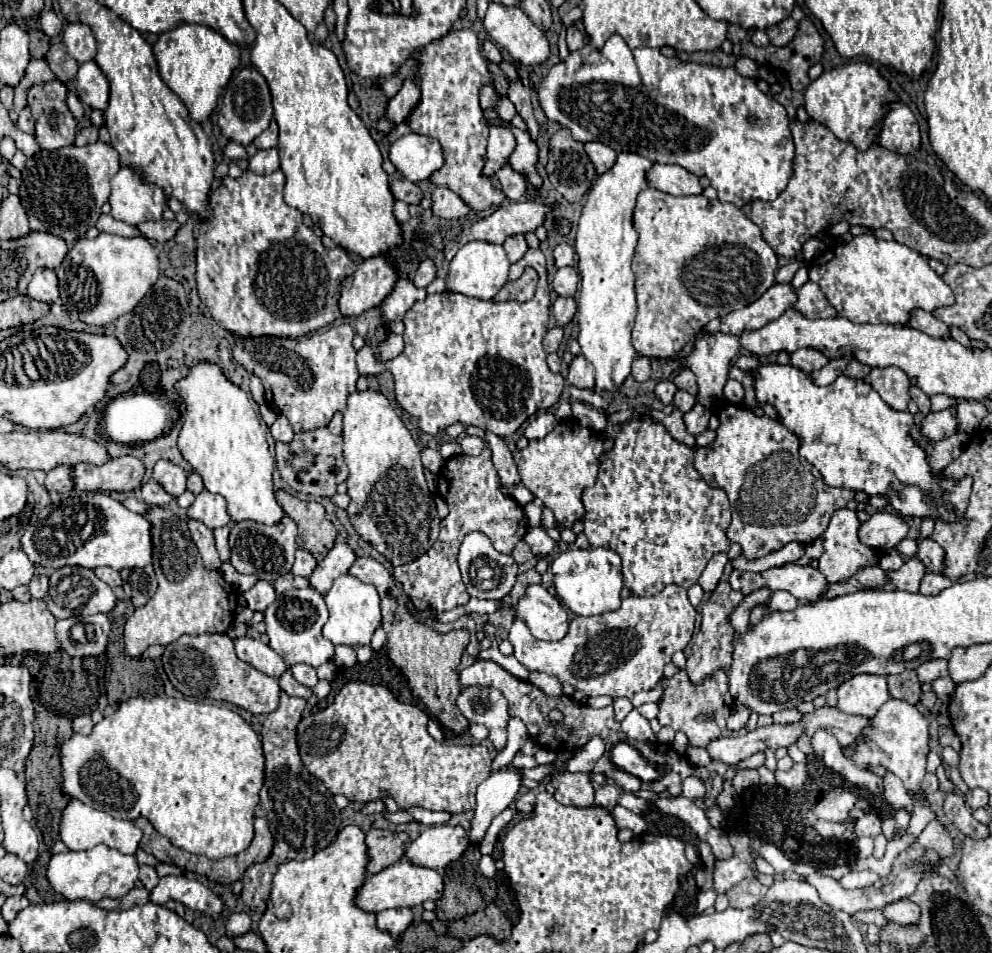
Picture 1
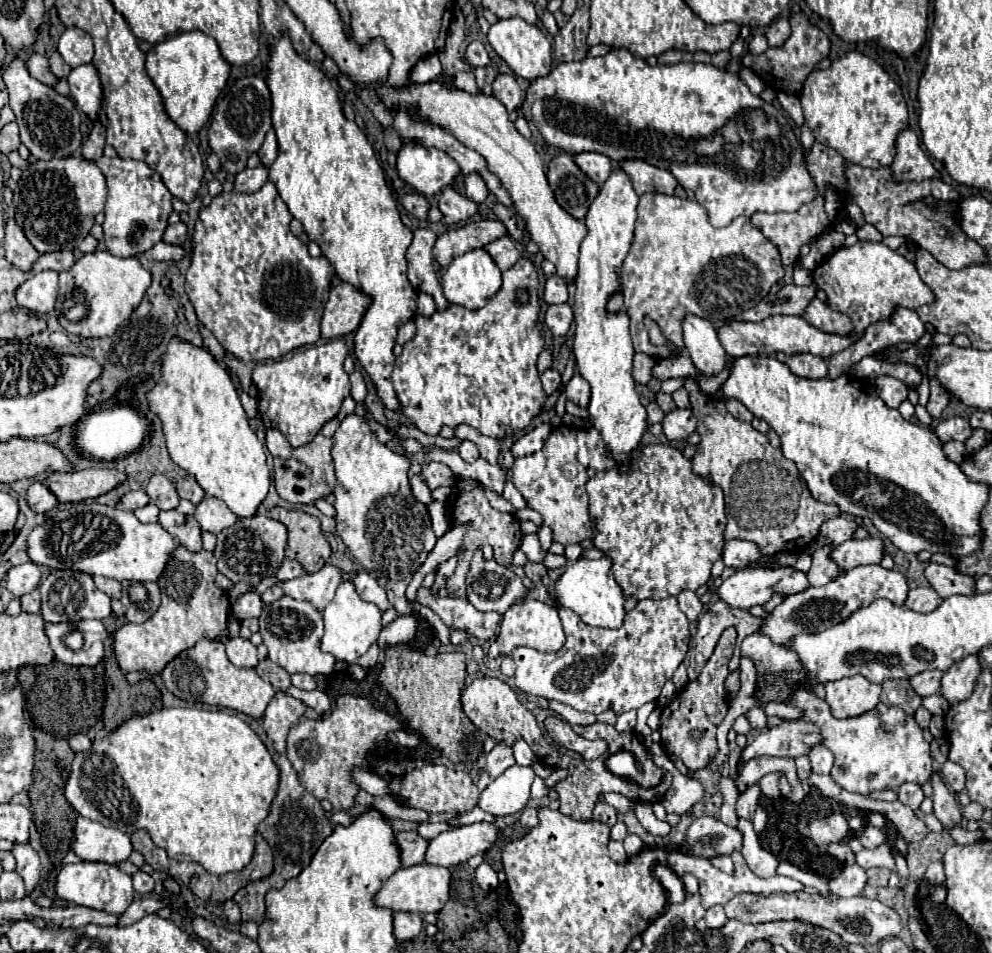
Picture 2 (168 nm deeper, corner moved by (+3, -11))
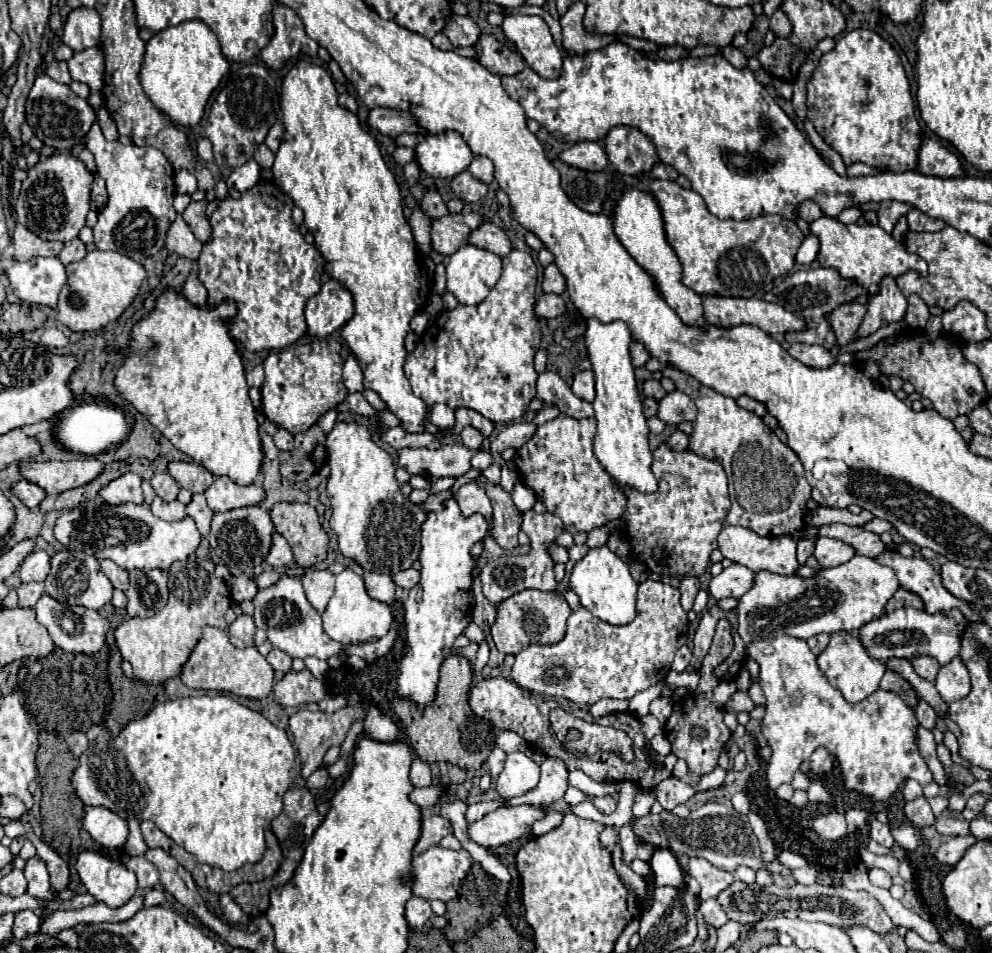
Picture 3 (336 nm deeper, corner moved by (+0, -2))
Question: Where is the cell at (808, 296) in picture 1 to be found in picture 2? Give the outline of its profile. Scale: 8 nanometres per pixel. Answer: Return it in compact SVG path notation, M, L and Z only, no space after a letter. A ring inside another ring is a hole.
M813 298L803 314L803 318L823 330L823 332L831 332L831 334L851 334L851 322L849 318L845 318L845 314L841 312L833 312L825 302L821 302L819 298Z

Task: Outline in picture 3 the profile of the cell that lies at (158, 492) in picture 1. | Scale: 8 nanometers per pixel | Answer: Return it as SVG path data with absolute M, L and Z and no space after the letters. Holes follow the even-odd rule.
M124 473L118 479L110 481L106 487L102 487L98 491L98 497L108 505L144 503L140 485L142 485L142 479L136 473Z

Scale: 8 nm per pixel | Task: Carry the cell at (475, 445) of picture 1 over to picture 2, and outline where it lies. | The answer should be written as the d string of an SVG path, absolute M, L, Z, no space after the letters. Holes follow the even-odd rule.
M465 440L465 442L461 442L461 446L459 446L459 456L465 460L465 462L475 462L477 458L479 458L479 448L473 444L473 442L469 442L469 440Z

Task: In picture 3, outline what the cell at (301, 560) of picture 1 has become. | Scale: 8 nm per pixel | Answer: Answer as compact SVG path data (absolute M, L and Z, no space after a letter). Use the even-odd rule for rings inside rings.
M272 533L272 547L270 547L270 553L268 553L266 561L268 561L270 567L282 567L282 565L294 563L292 549L280 533Z

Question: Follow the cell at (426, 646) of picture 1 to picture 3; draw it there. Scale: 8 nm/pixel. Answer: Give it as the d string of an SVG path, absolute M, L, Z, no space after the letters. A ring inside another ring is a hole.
M450 655L440 669L436 701L432 701L428 709L420 713L416 705L408 701L396 701L396 697L392 699L392 707L408 733L410 745L424 763L430 765L444 761L450 765L458 765L460 769L480 769L480 765L486 761L490 753L488 739L492 733L492 725L486 719L476 717L472 713L468 705L470 685L472 685L472 669L468 659L460 655Z

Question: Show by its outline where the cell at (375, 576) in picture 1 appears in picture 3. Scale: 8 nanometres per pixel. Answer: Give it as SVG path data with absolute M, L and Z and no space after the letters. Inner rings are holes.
M368 573L368 575L364 575L364 583L366 583L366 591L368 591L368 595L372 599L382 601L386 605L394 605L396 603L396 597L394 597L396 585L394 585L390 575Z

